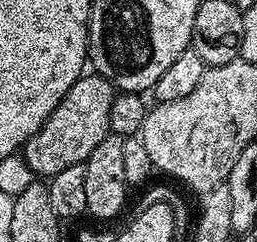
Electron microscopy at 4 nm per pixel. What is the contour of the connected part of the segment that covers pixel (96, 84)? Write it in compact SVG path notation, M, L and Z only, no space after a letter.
M86 72L79 80L75 80L75 84L67 88L67 96L59 100L55 112L47 116L43 128L39 128L39 132L35 132L35 136L31 136L25 142L23 157L33 169L34 175L48 180L53 175L63 172L63 168L71 168L71 164L85 163L91 152L95 152L99 140L111 133L109 121L114 97L113 83L102 74Z

